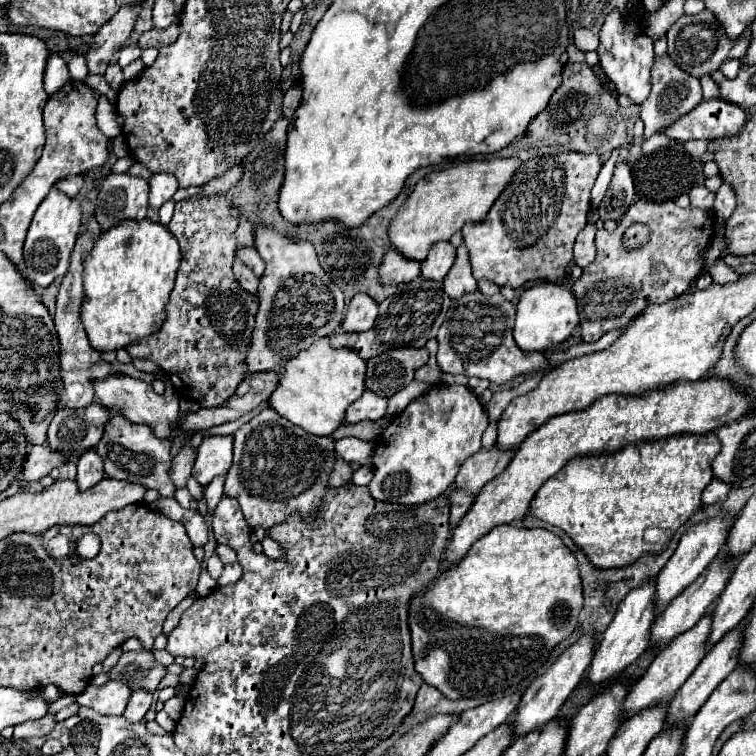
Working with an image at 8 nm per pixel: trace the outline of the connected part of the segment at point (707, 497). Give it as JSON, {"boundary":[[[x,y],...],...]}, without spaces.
{"boundary":[[[713,478],[703,492],[703,504],[721,504],[727,498],[727,492],[729,484],[721,482],[719,478]]]}

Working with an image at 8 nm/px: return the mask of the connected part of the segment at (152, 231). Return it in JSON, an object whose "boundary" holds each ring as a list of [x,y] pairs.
{"boundary":[[[143,218],[141,222],[121,222],[117,230],[99,234],[97,244],[85,256],[85,302],[81,310],[81,322],[87,330],[89,342],[99,352],[117,352],[131,342],[141,340],[159,330],[165,318],[165,304],[175,284],[175,272],[179,268],[181,254],[175,236],[159,222]]]}

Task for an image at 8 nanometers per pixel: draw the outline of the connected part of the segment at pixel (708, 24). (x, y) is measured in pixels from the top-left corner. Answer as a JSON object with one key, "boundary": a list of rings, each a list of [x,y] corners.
{"boundary":[[[703,10],[695,16],[681,16],[669,28],[667,40],[669,40],[669,56],[675,60],[675,64],[685,72],[701,78],[703,74],[713,74],[715,70],[719,70],[719,66],[725,60],[731,60],[731,58],[741,60],[745,56],[745,50],[749,48],[749,30],[745,30],[741,38],[729,38],[723,26],[717,24],[717,18],[713,18],[709,10]]]}

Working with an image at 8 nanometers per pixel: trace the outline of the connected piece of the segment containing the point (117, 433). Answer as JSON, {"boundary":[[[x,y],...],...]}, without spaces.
{"boundary":[[[111,410],[109,426],[105,428],[105,436],[95,446],[97,454],[105,462],[105,474],[115,480],[125,480],[133,484],[141,484],[145,488],[157,490],[161,496],[173,496],[175,484],[171,480],[171,440],[169,438],[157,438],[149,426],[139,426],[129,420],[125,420],[121,414]]]}

